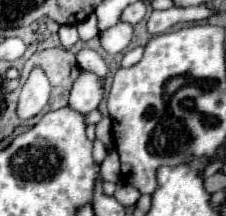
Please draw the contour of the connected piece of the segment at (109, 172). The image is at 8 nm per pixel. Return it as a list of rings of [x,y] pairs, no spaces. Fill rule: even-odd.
[[[116,150],[108,152],[106,160],[100,166],[100,176],[102,176],[102,180],[108,180],[108,182],[118,182],[120,180],[120,160],[118,160]]]

